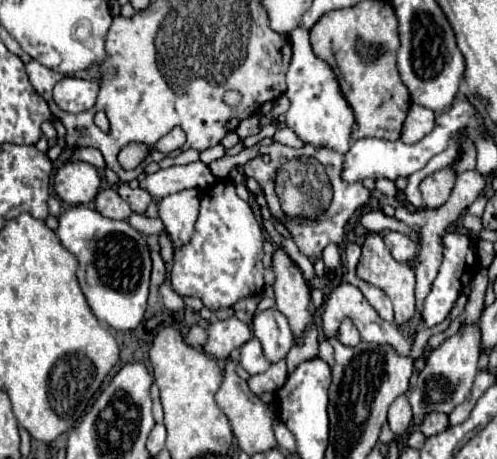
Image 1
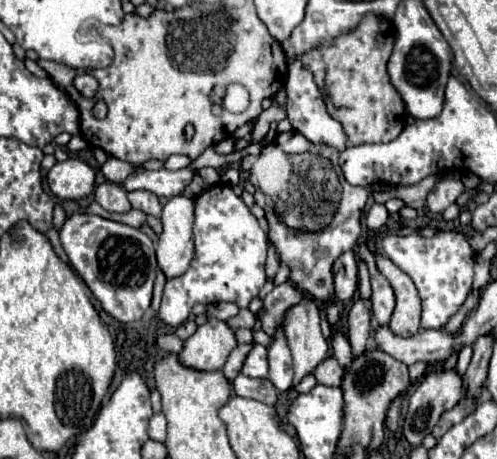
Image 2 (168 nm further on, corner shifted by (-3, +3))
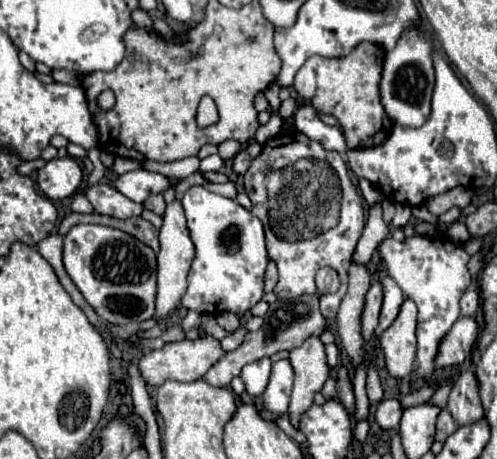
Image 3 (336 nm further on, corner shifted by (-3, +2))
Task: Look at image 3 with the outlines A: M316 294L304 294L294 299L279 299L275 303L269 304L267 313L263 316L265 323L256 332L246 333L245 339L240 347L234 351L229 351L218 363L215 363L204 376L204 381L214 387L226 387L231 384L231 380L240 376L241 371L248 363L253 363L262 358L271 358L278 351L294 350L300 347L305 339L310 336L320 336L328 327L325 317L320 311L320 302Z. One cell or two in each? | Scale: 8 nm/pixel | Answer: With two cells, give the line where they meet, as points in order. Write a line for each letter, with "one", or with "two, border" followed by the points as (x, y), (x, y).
A: one

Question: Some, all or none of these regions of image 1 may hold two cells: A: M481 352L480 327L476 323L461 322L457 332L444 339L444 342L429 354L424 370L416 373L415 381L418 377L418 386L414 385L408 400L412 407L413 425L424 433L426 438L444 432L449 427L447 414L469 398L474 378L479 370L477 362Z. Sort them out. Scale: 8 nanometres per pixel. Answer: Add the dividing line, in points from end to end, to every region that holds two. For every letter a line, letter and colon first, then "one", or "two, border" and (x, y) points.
A: two, border (446, 414), (440, 411), (427, 412), (414, 425)

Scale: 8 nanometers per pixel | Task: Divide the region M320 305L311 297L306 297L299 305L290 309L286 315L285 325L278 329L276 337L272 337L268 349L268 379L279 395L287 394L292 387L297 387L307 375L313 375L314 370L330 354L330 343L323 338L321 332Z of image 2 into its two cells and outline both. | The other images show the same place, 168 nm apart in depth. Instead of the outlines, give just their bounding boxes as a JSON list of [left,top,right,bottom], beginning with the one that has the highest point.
[[281,296,331,387],[268,329,294,395]]

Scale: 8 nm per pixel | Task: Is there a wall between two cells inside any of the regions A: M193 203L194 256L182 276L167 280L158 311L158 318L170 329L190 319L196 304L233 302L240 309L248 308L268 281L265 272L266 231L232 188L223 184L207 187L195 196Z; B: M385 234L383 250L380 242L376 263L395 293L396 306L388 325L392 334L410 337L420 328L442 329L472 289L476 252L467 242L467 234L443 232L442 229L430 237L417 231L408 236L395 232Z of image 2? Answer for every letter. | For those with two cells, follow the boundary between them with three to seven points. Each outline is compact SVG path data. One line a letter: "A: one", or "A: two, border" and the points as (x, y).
A: one
B: two, border (379, 253), (388, 257), (414, 285), (421, 304), (420, 327)

